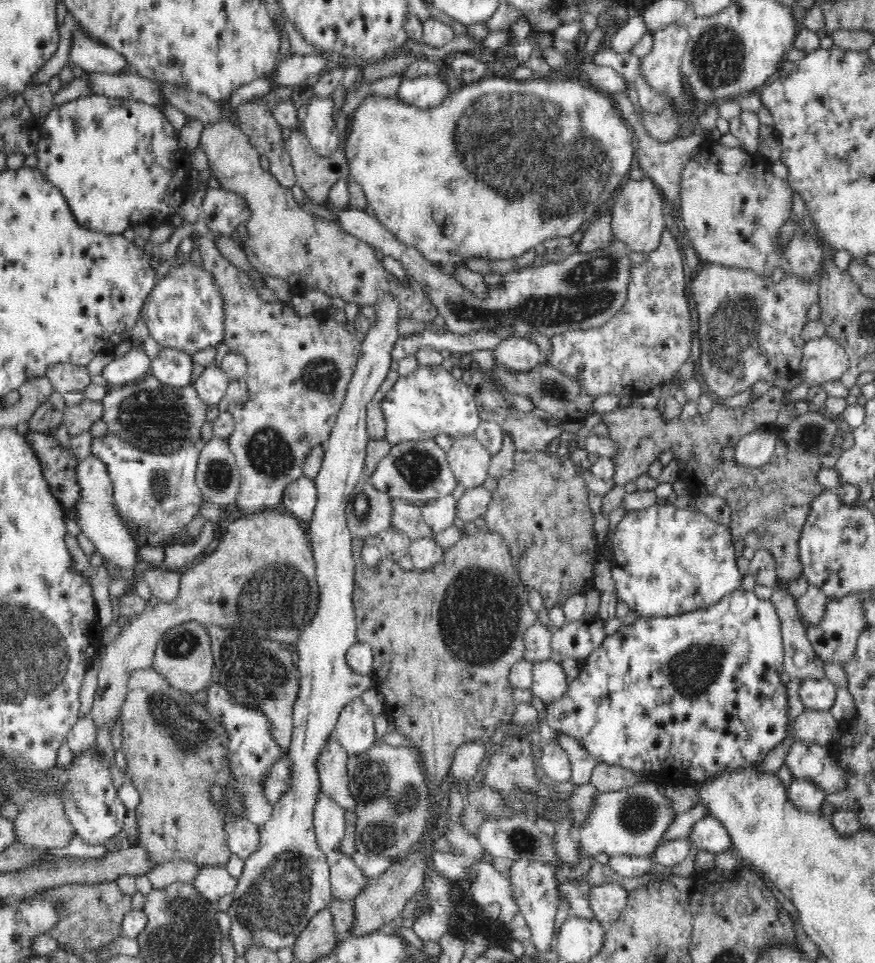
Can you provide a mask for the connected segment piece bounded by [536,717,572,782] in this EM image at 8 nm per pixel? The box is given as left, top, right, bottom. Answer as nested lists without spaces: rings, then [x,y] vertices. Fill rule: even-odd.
[[[540,717],[536,725],[542,740],[541,767],[554,782],[568,782],[572,774],[569,756],[558,746],[556,734],[549,726],[546,717]]]

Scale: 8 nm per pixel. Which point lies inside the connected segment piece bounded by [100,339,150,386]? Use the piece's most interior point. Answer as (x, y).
(134, 365)

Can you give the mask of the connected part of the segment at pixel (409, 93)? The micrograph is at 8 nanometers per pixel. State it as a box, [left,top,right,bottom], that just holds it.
[399,74,450,107]

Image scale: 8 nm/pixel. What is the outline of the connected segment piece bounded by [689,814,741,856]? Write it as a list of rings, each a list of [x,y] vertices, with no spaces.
[[[715,814],[700,818],[693,826],[689,839],[697,848],[711,852],[713,855],[721,852],[734,852],[734,854],[741,856],[730,831],[719,818],[716,818]]]

